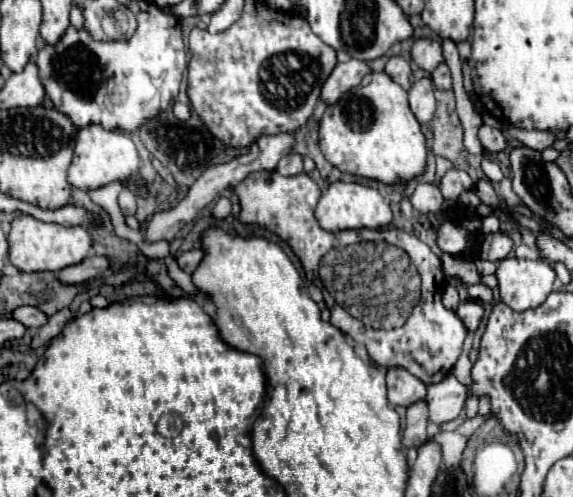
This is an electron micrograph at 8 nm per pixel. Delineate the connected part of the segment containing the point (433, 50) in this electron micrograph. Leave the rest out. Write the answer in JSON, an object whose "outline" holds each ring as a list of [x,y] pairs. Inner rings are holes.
{"outline":[[[418,39],[418,41],[414,41],[412,61],[420,69],[432,73],[432,69],[436,69],[436,65],[440,65],[444,61],[442,45],[438,41],[434,41],[434,39]]]}

